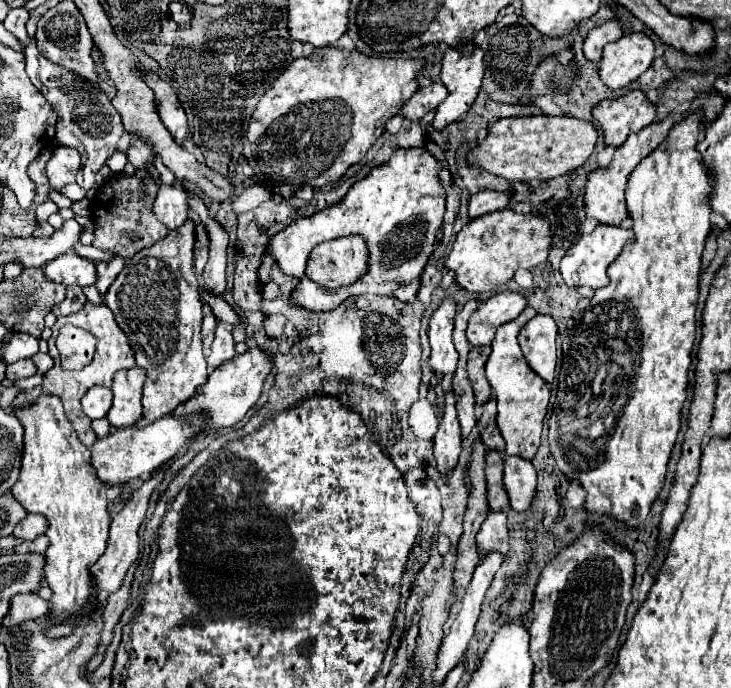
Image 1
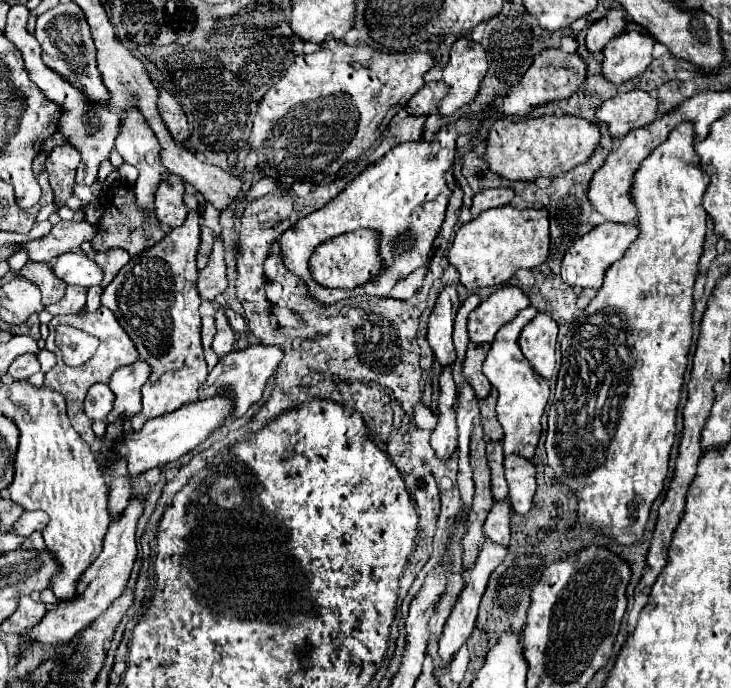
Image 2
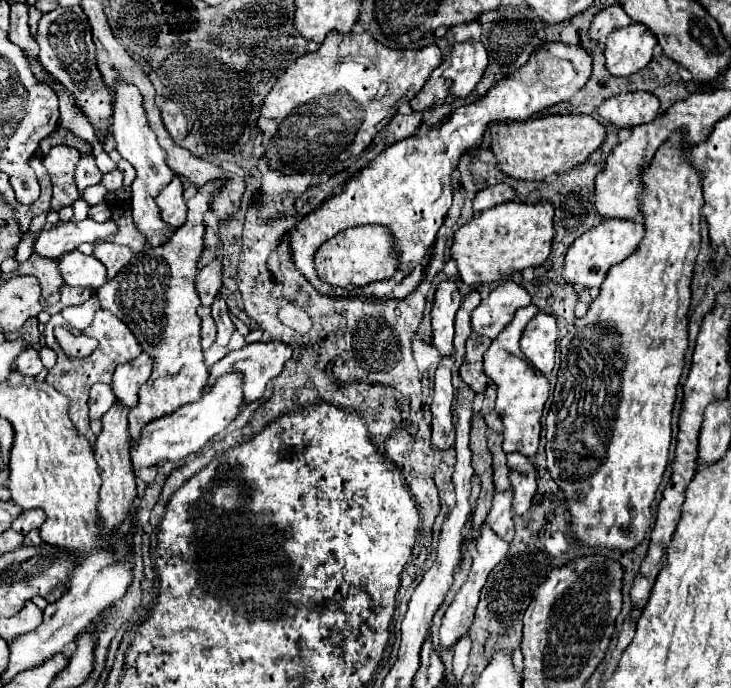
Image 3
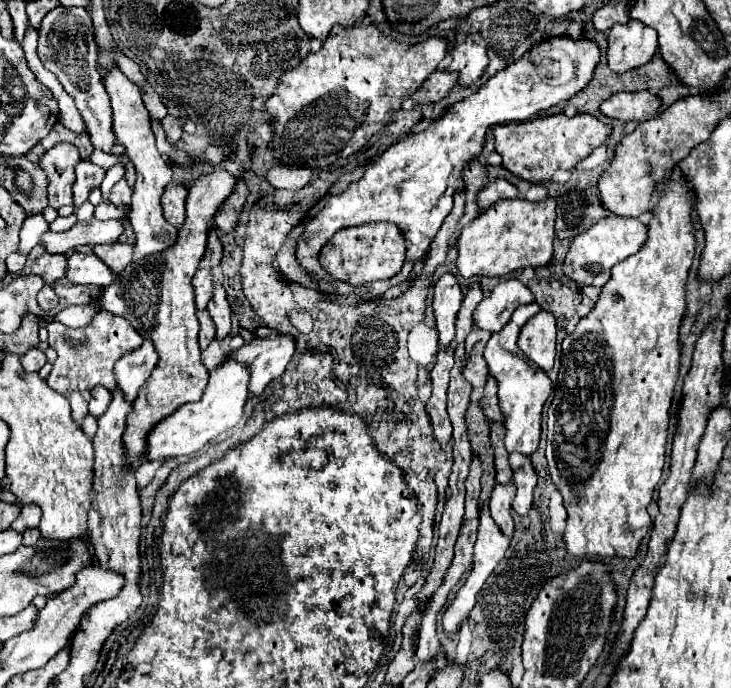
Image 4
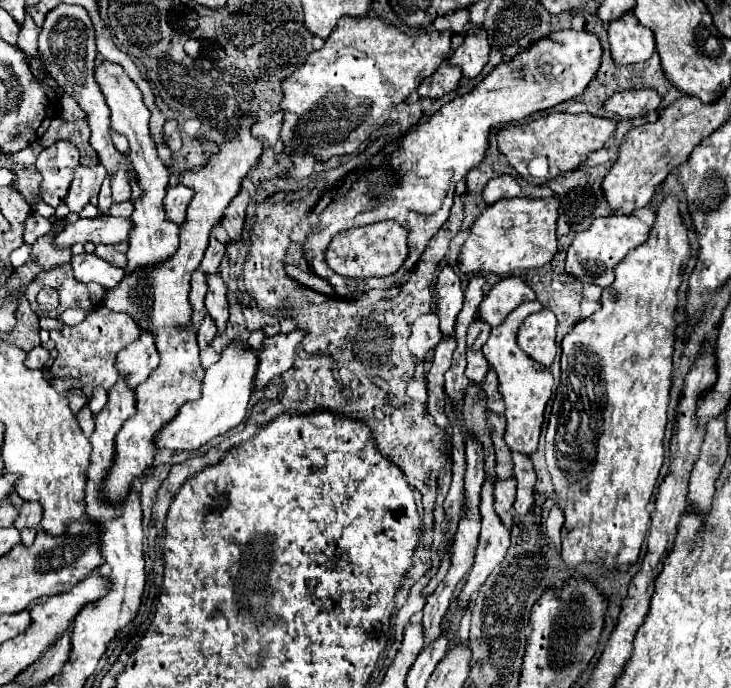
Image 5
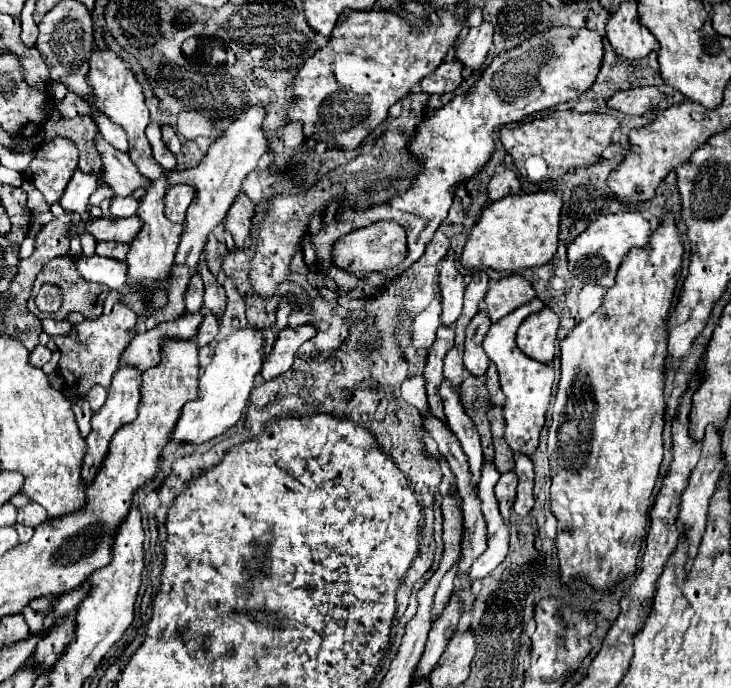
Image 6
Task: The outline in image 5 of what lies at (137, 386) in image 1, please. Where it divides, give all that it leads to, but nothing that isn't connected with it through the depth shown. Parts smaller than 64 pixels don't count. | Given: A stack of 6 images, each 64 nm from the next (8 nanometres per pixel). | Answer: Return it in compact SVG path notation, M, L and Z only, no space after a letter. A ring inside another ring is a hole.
M142 332L140 338L136 338L132 344L128 344L128 348L118 352L116 368L122 376L126 376L130 388L142 384L148 378L150 370L158 366L158 352L154 340L156 336L152 336L150 332Z

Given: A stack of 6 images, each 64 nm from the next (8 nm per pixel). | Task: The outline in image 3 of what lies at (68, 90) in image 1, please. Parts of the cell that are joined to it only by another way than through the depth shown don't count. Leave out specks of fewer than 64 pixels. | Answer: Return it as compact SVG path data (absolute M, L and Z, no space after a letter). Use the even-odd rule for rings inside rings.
M14 2L10 6L10 30L8 30L8 38L20 46L28 56L36 58L38 56L38 44L32 38L30 30L28 30L28 6ZM90 154L90 156L82 156L75 171L75 183L78 192L82 194L88 186L98 184L100 180L102 180L102 172L100 172L100 170L98 170L98 166L94 164L92 154Z

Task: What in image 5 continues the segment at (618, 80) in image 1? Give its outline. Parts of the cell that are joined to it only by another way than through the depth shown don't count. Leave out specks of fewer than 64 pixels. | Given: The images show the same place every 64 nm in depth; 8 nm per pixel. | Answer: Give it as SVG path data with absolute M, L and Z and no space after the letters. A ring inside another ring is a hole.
M626 12L620 20L612 20L612 24L608 24L610 50L616 64L644 62L654 54L654 34L644 32L648 30L640 30L640 22L636 20L634 12Z

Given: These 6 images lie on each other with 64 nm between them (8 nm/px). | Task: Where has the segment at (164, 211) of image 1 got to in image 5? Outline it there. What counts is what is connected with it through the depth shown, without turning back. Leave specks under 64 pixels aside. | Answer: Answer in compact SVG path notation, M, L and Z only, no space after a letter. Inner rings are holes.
M178 184L178 186L170 186L168 194L164 198L164 208L166 208L166 218L174 224L182 224L186 218L186 208L188 208L188 200L192 200L192 190Z

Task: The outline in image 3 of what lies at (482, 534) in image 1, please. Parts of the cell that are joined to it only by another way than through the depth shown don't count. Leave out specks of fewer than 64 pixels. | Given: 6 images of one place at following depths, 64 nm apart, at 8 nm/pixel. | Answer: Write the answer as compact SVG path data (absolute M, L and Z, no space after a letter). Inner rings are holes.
M512 488L504 492L496 492L492 500L492 508L488 514L490 528L510 542L514 538L514 522L512 522Z

